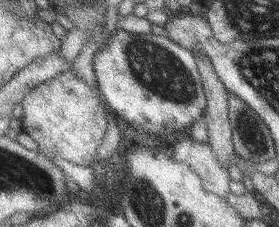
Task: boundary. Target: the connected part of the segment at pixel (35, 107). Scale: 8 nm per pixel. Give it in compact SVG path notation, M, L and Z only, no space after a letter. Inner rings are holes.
M73 64L68 71L32 88L24 96L21 105L24 113L22 129L37 143L39 151L44 155L60 156L78 165L90 166L90 163L94 163L92 159L96 159L100 144L104 143L106 132L108 132L108 113L104 109L106 105L104 105L103 97L96 95L92 87L76 75Z

